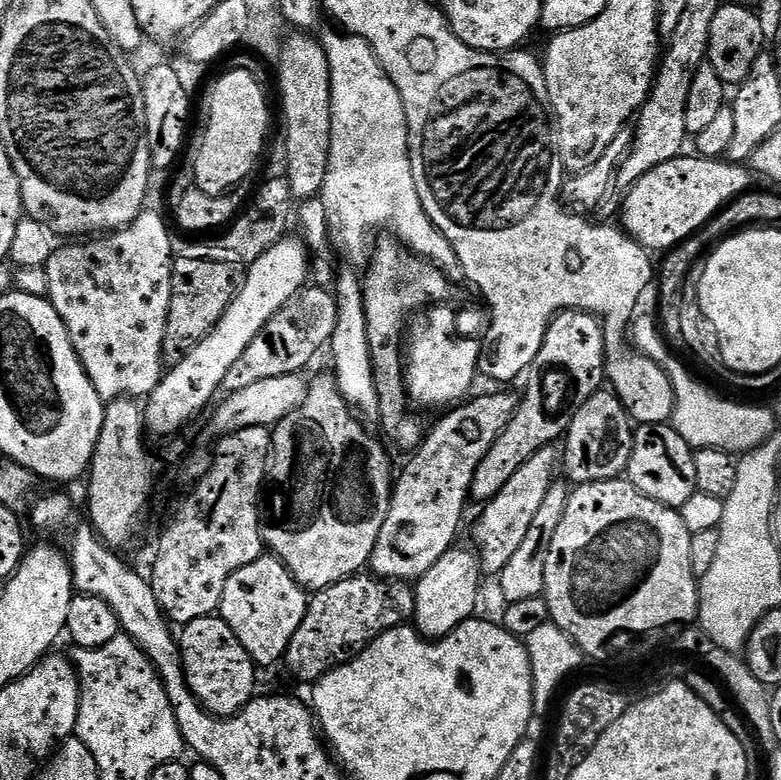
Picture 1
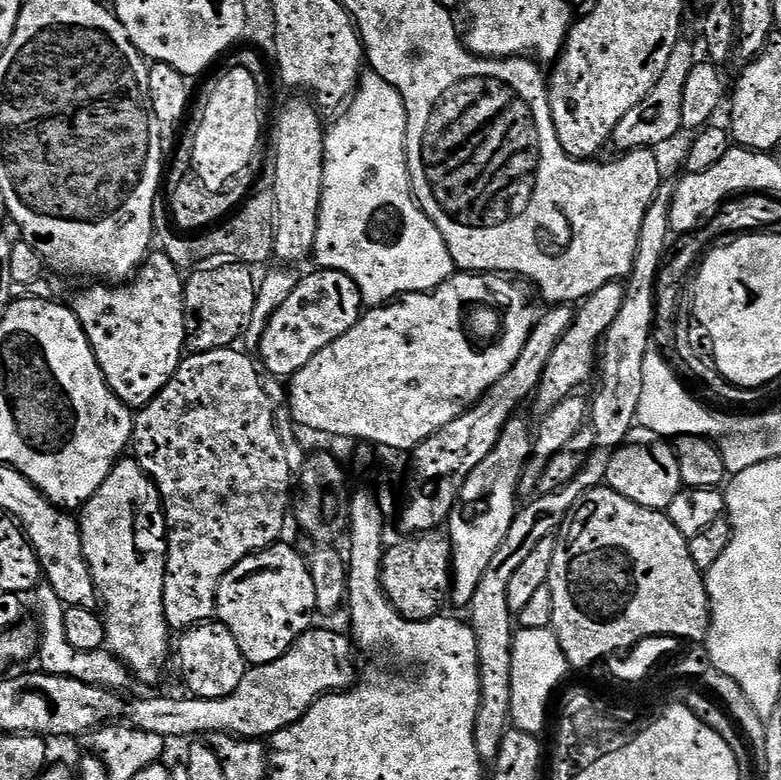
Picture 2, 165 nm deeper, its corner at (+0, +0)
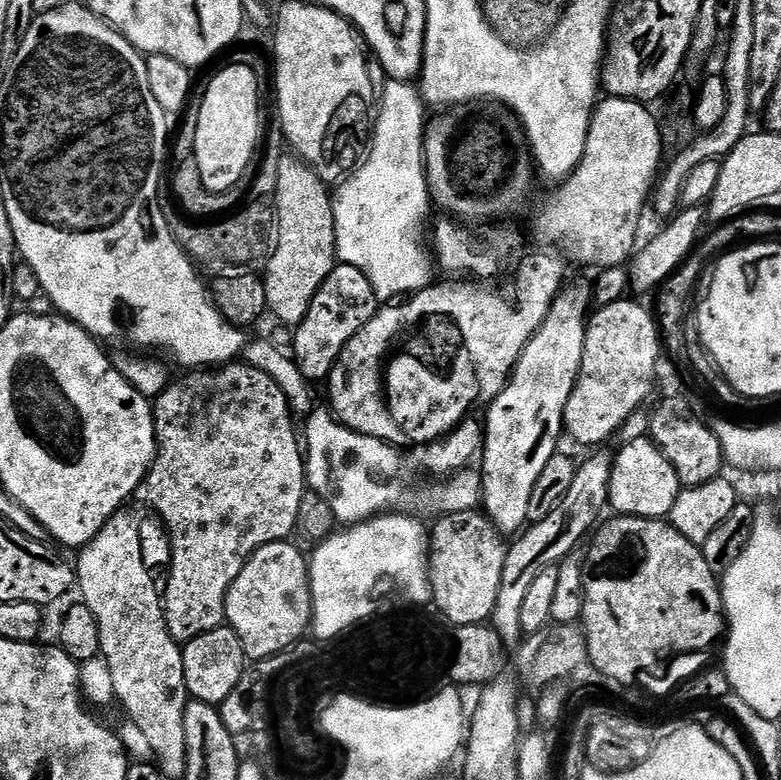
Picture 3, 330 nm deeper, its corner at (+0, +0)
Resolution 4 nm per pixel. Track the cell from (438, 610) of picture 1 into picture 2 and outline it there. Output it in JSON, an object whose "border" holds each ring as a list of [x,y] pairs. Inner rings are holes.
{"border":[[[513,418],[502,430],[494,450],[466,478],[460,496],[446,521],[446,535],[452,541],[451,603],[471,605],[474,590],[490,566],[490,558],[498,554],[498,546],[506,538],[518,511],[518,493],[524,465],[532,457],[533,425],[521,418]]]}

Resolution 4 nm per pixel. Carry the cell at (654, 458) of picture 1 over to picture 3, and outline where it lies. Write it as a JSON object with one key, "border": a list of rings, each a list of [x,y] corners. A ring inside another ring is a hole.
{"border":[[[651,439],[630,441],[621,448],[621,452],[617,451],[612,461],[610,490],[608,491],[608,502],[611,511],[621,516],[641,516],[647,520],[667,517],[668,511],[674,506],[674,502],[681,490],[678,474],[674,470],[674,466],[670,466],[667,458],[660,453],[659,446],[653,444]]]}

